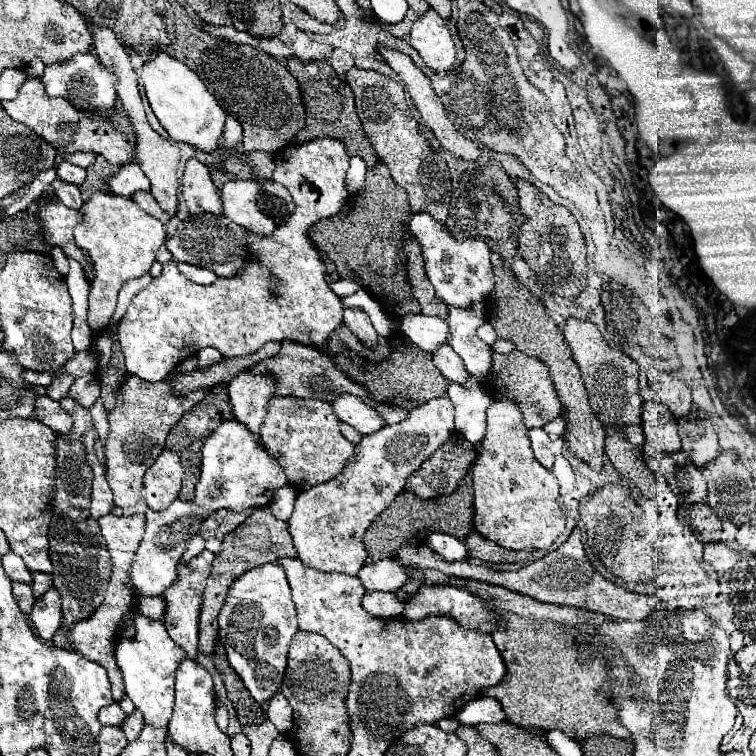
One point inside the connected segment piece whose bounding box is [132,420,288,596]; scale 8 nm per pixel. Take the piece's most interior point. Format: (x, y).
(238, 473)

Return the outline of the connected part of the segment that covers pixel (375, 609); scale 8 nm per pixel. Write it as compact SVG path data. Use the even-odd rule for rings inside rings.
M366 592L362 596L362 608L378 618L396 618L402 614L404 610L402 600L398 600L394 594L386 594L386 592Z

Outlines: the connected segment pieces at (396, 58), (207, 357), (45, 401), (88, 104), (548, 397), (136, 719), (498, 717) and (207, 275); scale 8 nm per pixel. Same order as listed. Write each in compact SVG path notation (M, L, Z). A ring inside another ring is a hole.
M378 46L378 52L380 52L382 58L386 60L386 64L400 76L400 80L408 86L408 92L410 92L410 96L414 98L414 104L416 104L416 108L418 108L418 112L420 112L424 124L436 134L436 138L440 140L440 144L442 144L448 152L456 154L458 158L472 160L474 154L480 152L480 146L472 144L472 140L468 140L466 136L460 136L460 132L456 132L454 122L448 118L448 112L446 112L444 104L442 104L440 98L436 96L436 92L434 92L434 88L432 88L432 82L424 76L424 72L410 60L410 56L402 54L402 52L398 52L398 50L392 50L392 48L386 48L386 46Z
M204 348L200 350L200 354L196 354L198 360L198 370L208 370L212 364L222 360L222 354L216 348Z
M38 396L36 398L36 420L52 428L56 434L68 438L72 430L72 418L68 412L62 410L60 402L50 400L48 396Z
M94 52L74 54L70 60L46 66L44 84L50 96L64 96L68 102L76 104L78 110L104 108L104 102L112 100L112 72L104 64L100 64Z
M518 350L510 352L510 354L498 354L494 352L492 356L492 374L486 380L486 388L490 390L490 394L494 396L500 388L508 390L510 398L516 400L516 404L520 406L522 414L524 414L524 424L526 428L542 428L544 424L556 420L558 416L562 416L564 406L556 396L554 390L554 382L550 380L548 368L544 362L540 362L538 358L530 358Z
M136 710L134 714L130 714L130 716L126 718L126 722L124 722L122 730L124 730L126 738L132 742L132 740L136 740L136 738L140 736L140 732L142 732L142 726L144 726L144 718L140 716L140 710Z
M480 696L480 698L468 702L468 704L456 714L456 718L460 720L460 724L476 726L476 724L504 722L504 720L506 720L506 714L504 714L502 706L500 706L494 698Z
M178 264L178 268L186 278L190 278L196 284L212 284L216 280L216 274L212 270L204 270L192 264Z

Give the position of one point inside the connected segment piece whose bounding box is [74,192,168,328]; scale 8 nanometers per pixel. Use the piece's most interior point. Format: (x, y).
(121, 239)

